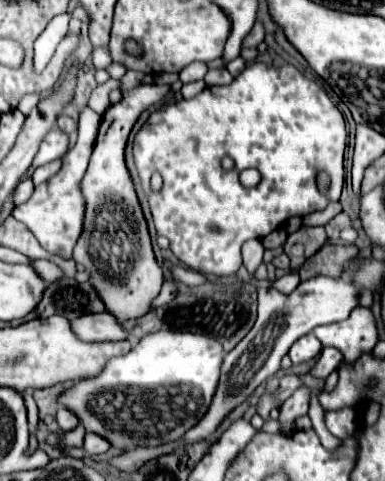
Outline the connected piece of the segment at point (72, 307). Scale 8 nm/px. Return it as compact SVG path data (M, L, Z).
M59 279L47 285L41 303L23 319L65 315L67 319L77 319L87 313L105 313L107 307L91 283L77 283L75 279Z

